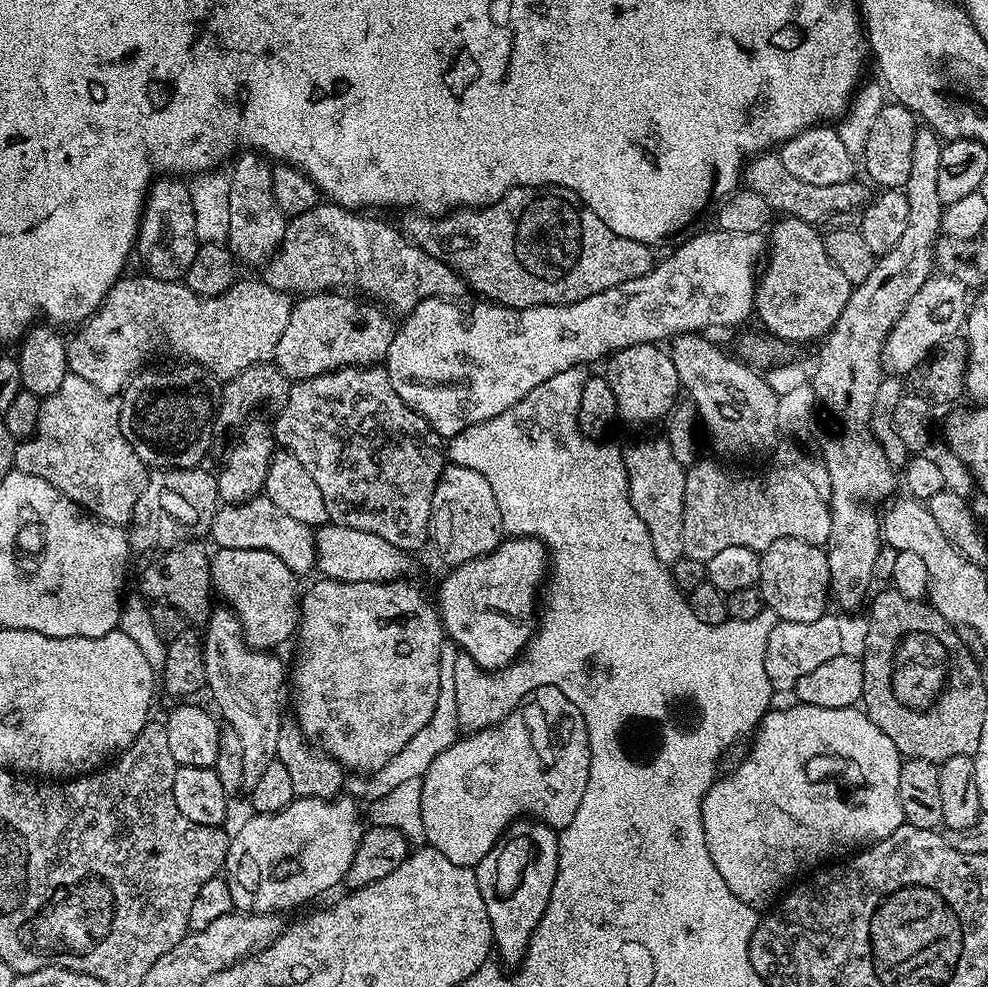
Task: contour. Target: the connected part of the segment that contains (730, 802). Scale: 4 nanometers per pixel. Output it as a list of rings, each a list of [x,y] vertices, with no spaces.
[[[799,702],[793,705],[793,708],[773,707],[765,712],[751,737],[752,749],[749,750],[748,757],[729,776],[721,775],[713,782],[704,793],[702,802],[702,826],[710,858],[714,858],[714,867],[718,870],[718,874],[722,874],[722,879],[726,882],[726,886],[730,886],[732,893],[757,910],[767,909],[797,879],[795,876],[799,874],[800,868],[812,870],[823,865],[829,858],[847,857],[857,850],[878,843],[882,838],[890,838],[890,834],[894,834],[898,826],[906,823],[902,802],[898,798],[898,776],[901,773],[903,759],[894,742],[890,742],[890,738],[886,738],[886,734],[882,734],[882,730],[878,730],[878,726],[874,726],[874,722],[870,722],[870,718],[859,707],[826,710],[822,706],[810,706]]]

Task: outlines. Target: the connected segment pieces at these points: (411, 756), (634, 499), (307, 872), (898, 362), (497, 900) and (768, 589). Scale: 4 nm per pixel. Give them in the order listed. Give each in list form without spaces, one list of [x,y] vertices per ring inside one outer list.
[[[445,642],[440,651],[438,706],[434,706],[434,714],[430,714],[430,722],[426,722],[426,726],[422,726],[422,730],[418,730],[418,734],[414,734],[410,738],[410,742],[406,742],[406,746],[402,746],[402,750],[398,750],[398,754],[394,754],[394,758],[390,758],[390,762],[386,762],[386,766],[382,766],[382,770],[371,774],[353,775],[350,780],[350,792],[352,788],[351,795],[353,797],[359,798],[361,801],[365,800],[364,802],[371,802],[383,798],[385,794],[390,794],[390,790],[394,790],[399,784],[411,782],[413,778],[424,777],[426,770],[430,770],[430,762],[434,762],[434,758],[438,758],[438,754],[442,754],[442,750],[449,748],[458,738],[461,727],[458,720],[457,695],[454,686],[454,664],[457,653],[456,645],[451,642]]]
[[[667,439],[640,440],[629,448],[623,449],[624,465],[628,475],[628,493],[630,502],[642,518],[646,526],[646,534],[650,534],[654,546],[654,558],[666,566],[678,562],[684,555],[682,546],[682,510],[686,498],[685,465],[674,458],[674,450],[670,450]]]
[[[341,794],[335,800],[297,798],[277,812],[249,815],[249,820],[228,841],[223,875],[230,886],[233,909],[249,912],[284,914],[287,908],[296,908],[331,888],[344,884],[344,875],[364,837],[365,821],[360,821],[361,805],[355,799]]]
[[[943,274],[929,276],[922,290],[918,290],[918,294],[910,298],[910,306],[902,310],[902,316],[888,331],[882,357],[883,367],[892,374],[913,372],[937,344],[949,340],[965,327],[969,307],[970,292],[962,282]]]
[[[521,818],[508,828],[474,869],[478,890],[482,890],[482,902],[486,902],[494,948],[498,956],[500,952],[499,959],[505,965],[516,966],[524,959],[528,939],[550,902],[550,890],[554,890],[554,878],[558,874],[559,842],[557,829],[539,820]]]
[[[778,538],[778,542],[774,542],[760,553],[758,587],[765,605],[772,608],[780,620],[814,622],[814,618],[822,618],[830,608],[830,566],[827,551],[821,545],[802,542],[798,538]]]

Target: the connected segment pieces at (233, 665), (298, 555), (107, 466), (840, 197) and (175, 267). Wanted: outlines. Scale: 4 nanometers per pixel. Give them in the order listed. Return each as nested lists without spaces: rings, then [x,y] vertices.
[[[227,606],[213,607],[212,613],[208,615],[207,624],[203,625],[202,639],[206,662],[206,692],[207,695],[212,695],[213,702],[220,707],[219,715],[223,723],[229,728],[238,730],[242,738],[242,778],[244,788],[250,790],[256,785],[258,778],[262,778],[266,766],[270,766],[270,762],[277,759],[278,730],[282,719],[280,711],[284,708],[284,700],[286,704],[286,664],[284,668],[283,662],[271,651],[252,647],[244,635],[240,619]]]
[[[263,494],[244,500],[241,504],[224,504],[212,520],[210,540],[216,548],[230,550],[266,550],[295,572],[297,577],[304,578],[308,571],[316,568],[316,534],[313,529],[302,522],[282,514],[274,502]]]
[[[69,374],[54,390],[54,394],[43,397],[40,401],[38,426],[34,434],[16,445],[15,471],[34,474],[34,478],[42,478],[50,482],[66,498],[79,504],[86,512],[105,520],[107,524],[127,525],[132,518],[132,511],[148,484],[149,469],[134,454],[134,446],[126,442],[120,429],[120,401],[117,397],[102,394],[86,378],[78,378]]]
[[[772,150],[757,154],[747,161],[742,173],[742,184],[743,187],[754,190],[754,194],[766,198],[773,213],[793,216],[814,225],[819,225],[828,216],[842,211],[861,211],[874,195],[873,189],[860,178],[837,182],[835,186],[814,186],[810,182],[802,182],[786,171],[779,155]]]
[[[160,178],[148,189],[148,198],[144,201],[144,212],[140,216],[140,229],[136,232],[135,255],[140,255],[144,263],[143,271],[159,280],[183,281],[190,270],[190,262],[194,262],[198,241],[194,230],[194,206],[192,193],[187,183],[180,178]]]

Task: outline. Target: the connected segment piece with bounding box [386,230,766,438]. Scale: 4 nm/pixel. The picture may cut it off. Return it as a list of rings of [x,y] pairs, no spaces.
[[[719,230],[711,231],[700,232],[697,236],[690,237],[685,244],[678,245],[661,264],[659,261],[652,271],[645,274],[645,276],[630,278],[630,282],[610,286],[610,290],[590,294],[590,298],[582,298],[573,304],[539,304],[529,308],[506,308],[503,304],[495,302],[480,302],[484,304],[476,304],[473,308],[459,308],[456,305],[457,301],[452,298],[442,296],[426,298],[422,302],[418,302],[418,306],[414,306],[414,310],[403,317],[404,325],[399,325],[396,328],[394,338],[390,342],[390,350],[386,361],[390,386],[394,386],[394,394],[398,394],[398,398],[402,398],[402,402],[406,402],[406,406],[410,406],[418,414],[422,414],[422,418],[426,418],[428,425],[440,437],[451,438],[470,426],[481,424],[498,414],[502,414],[502,410],[510,410],[510,406],[514,406],[514,402],[518,402],[523,396],[530,394],[530,390],[534,390],[534,386],[542,386],[542,382],[546,382],[546,378],[554,378],[554,374],[562,374],[562,370],[570,370],[577,366],[588,366],[591,360],[601,359],[600,361],[603,361],[611,356],[613,352],[622,350],[626,346],[660,344],[661,342],[671,341],[685,332],[700,334],[708,330],[704,328],[728,328],[731,324],[740,324],[747,316],[751,317],[753,315],[756,307],[756,281],[758,279],[758,269],[766,256],[766,236],[764,232],[730,234]]]

